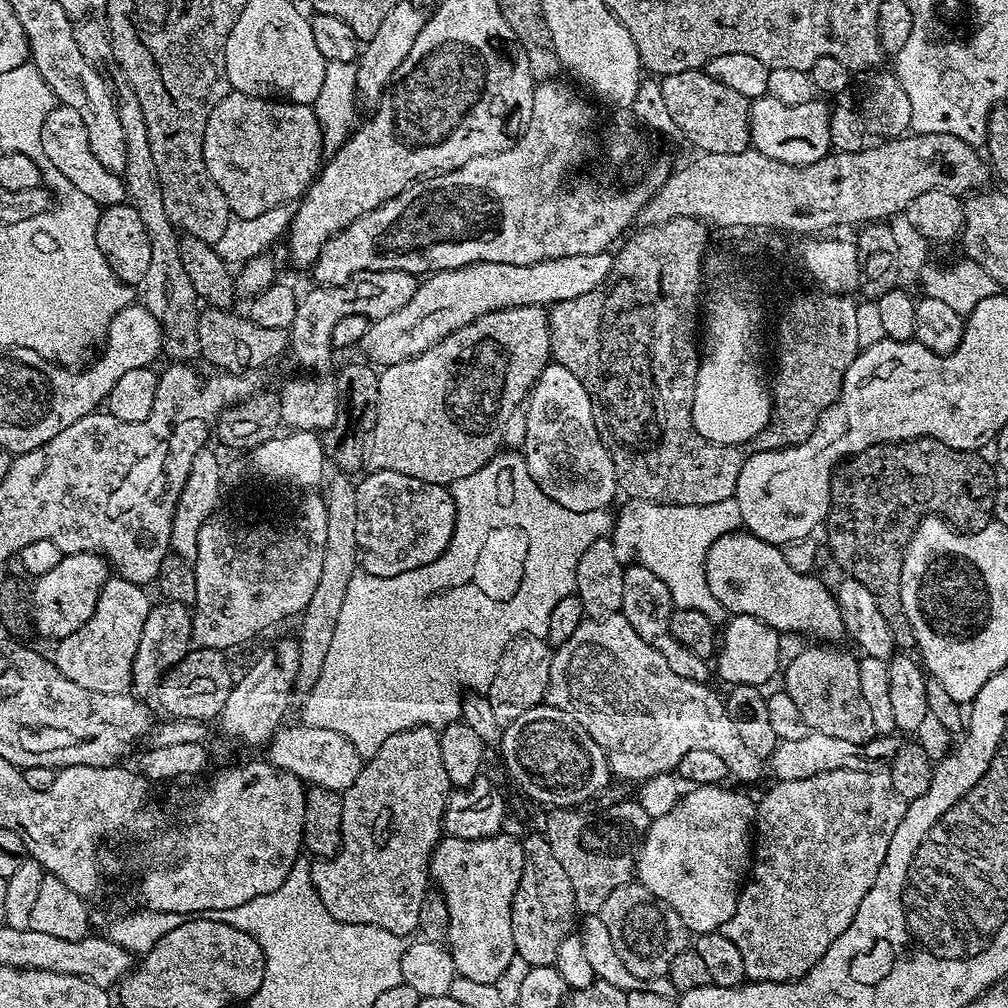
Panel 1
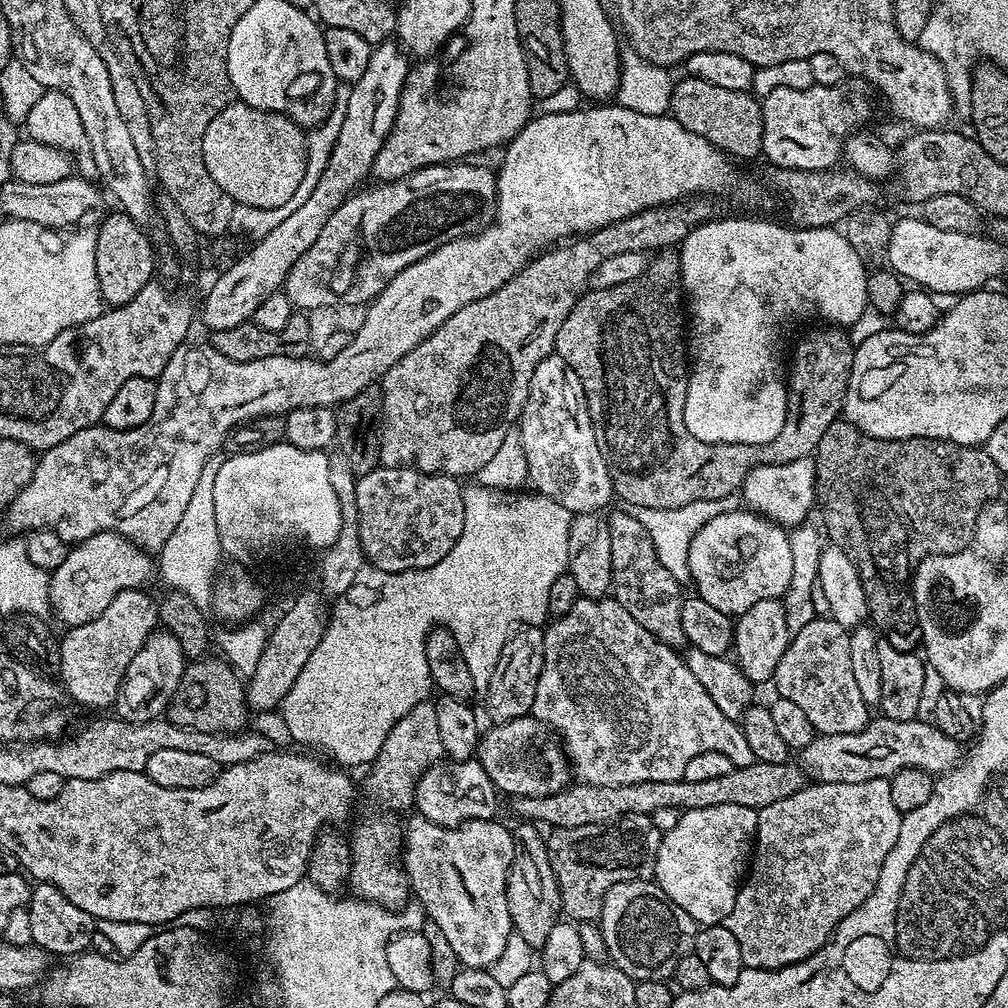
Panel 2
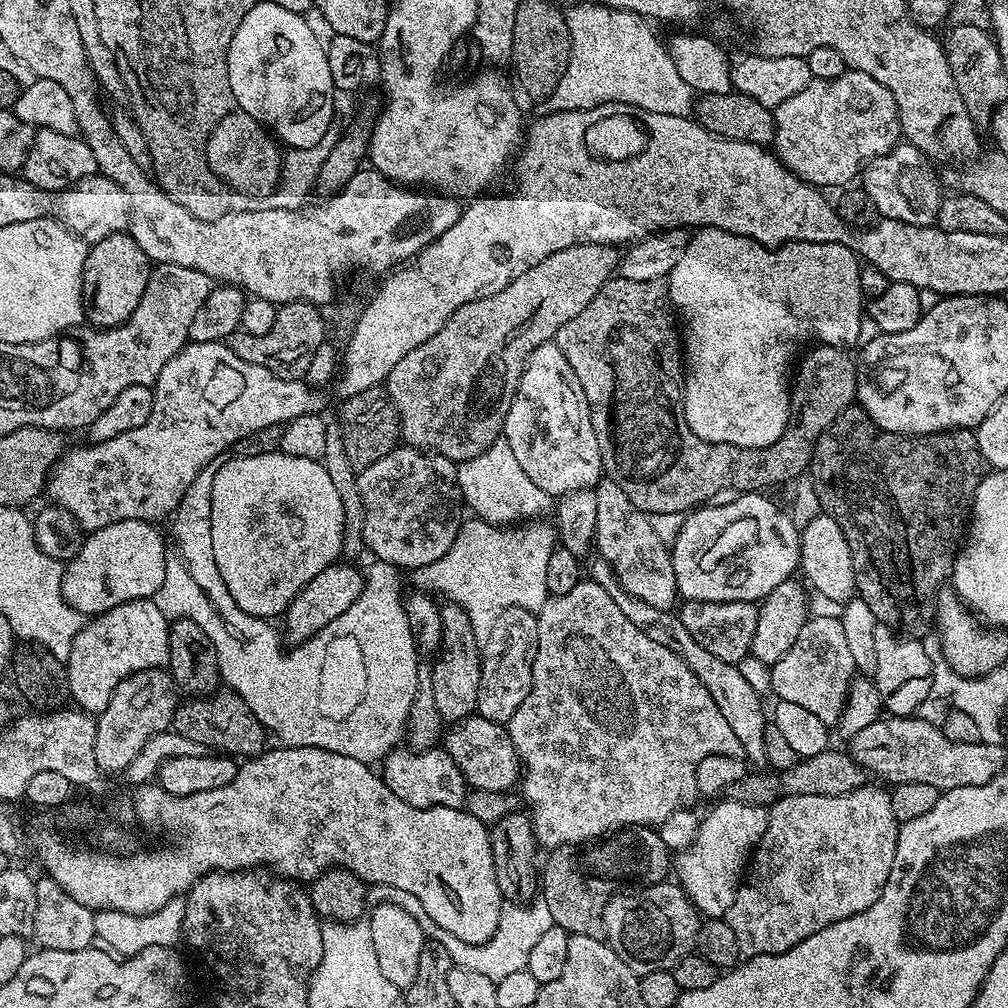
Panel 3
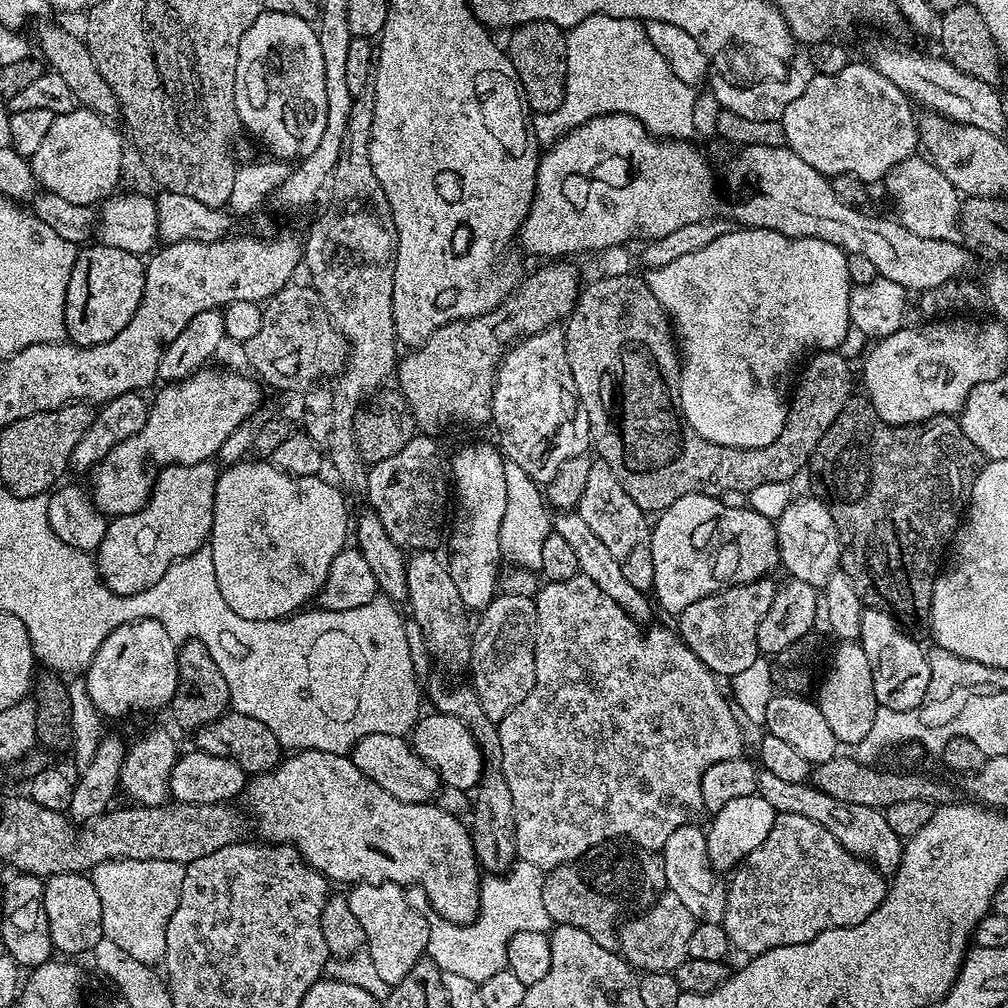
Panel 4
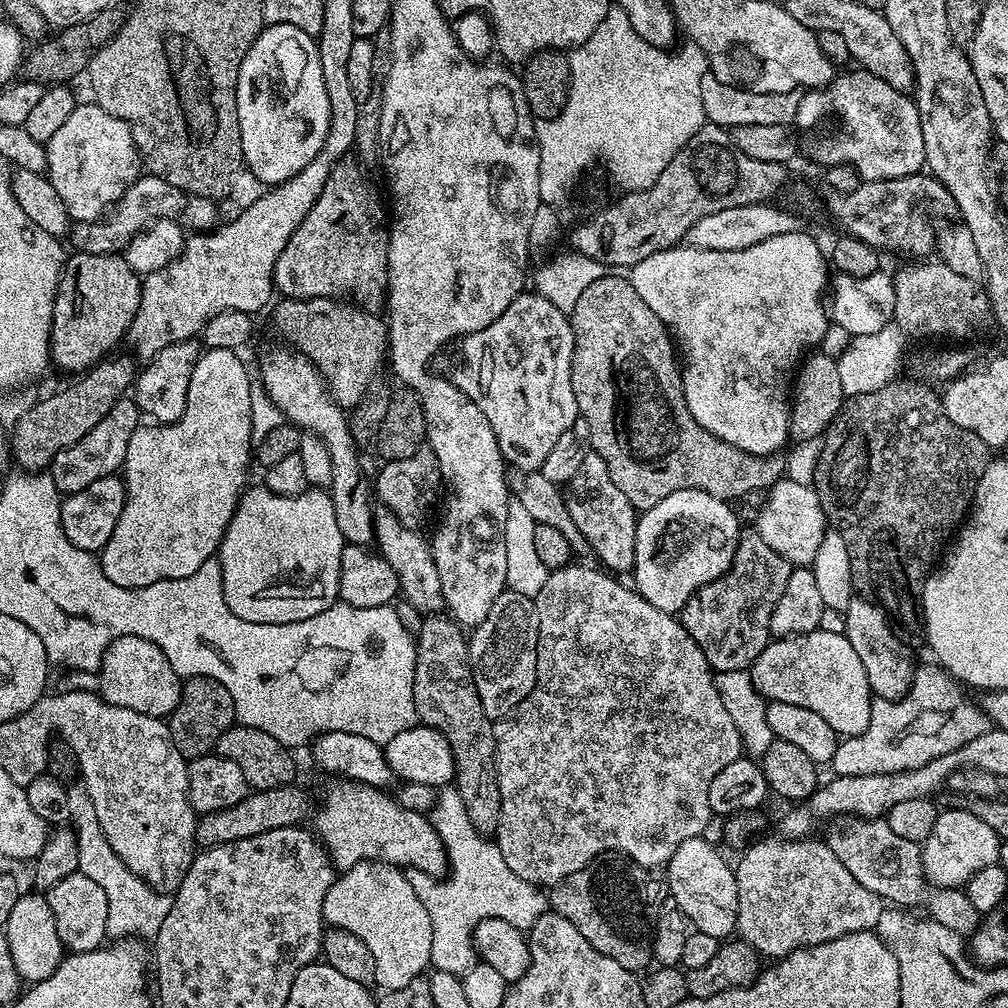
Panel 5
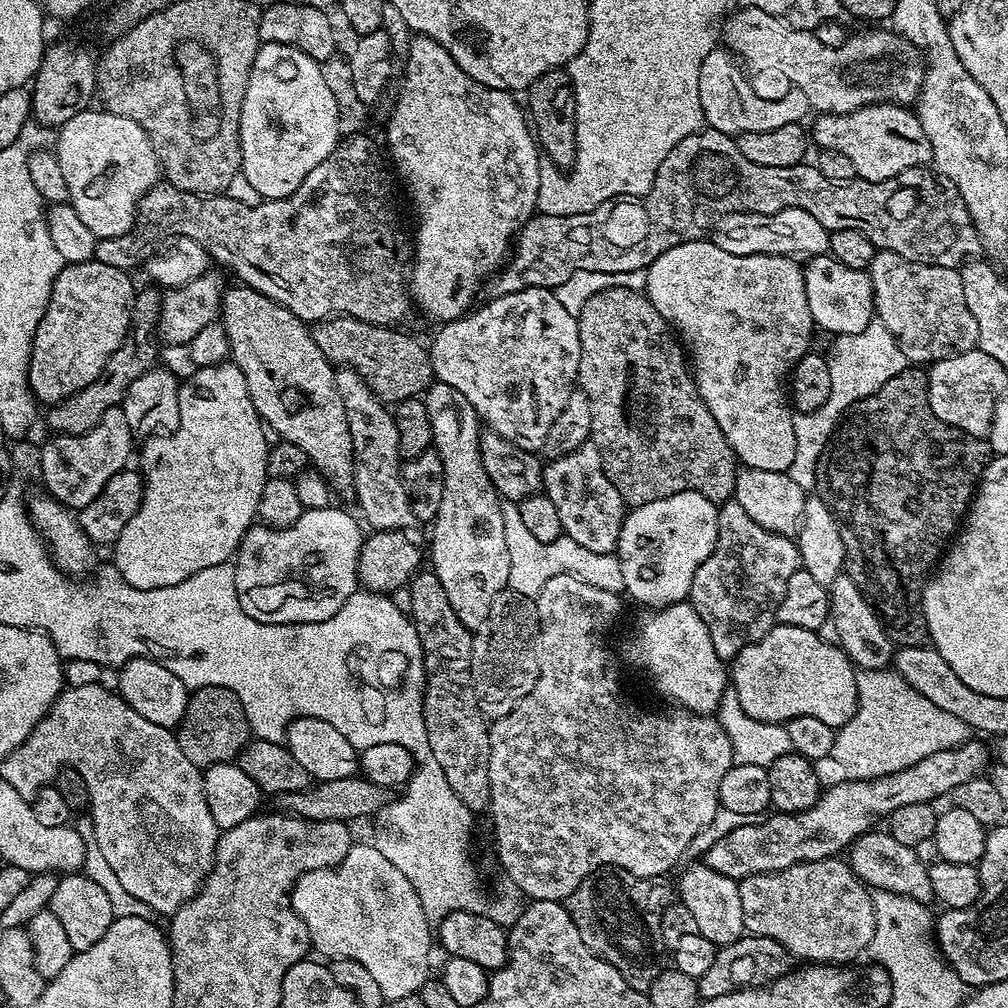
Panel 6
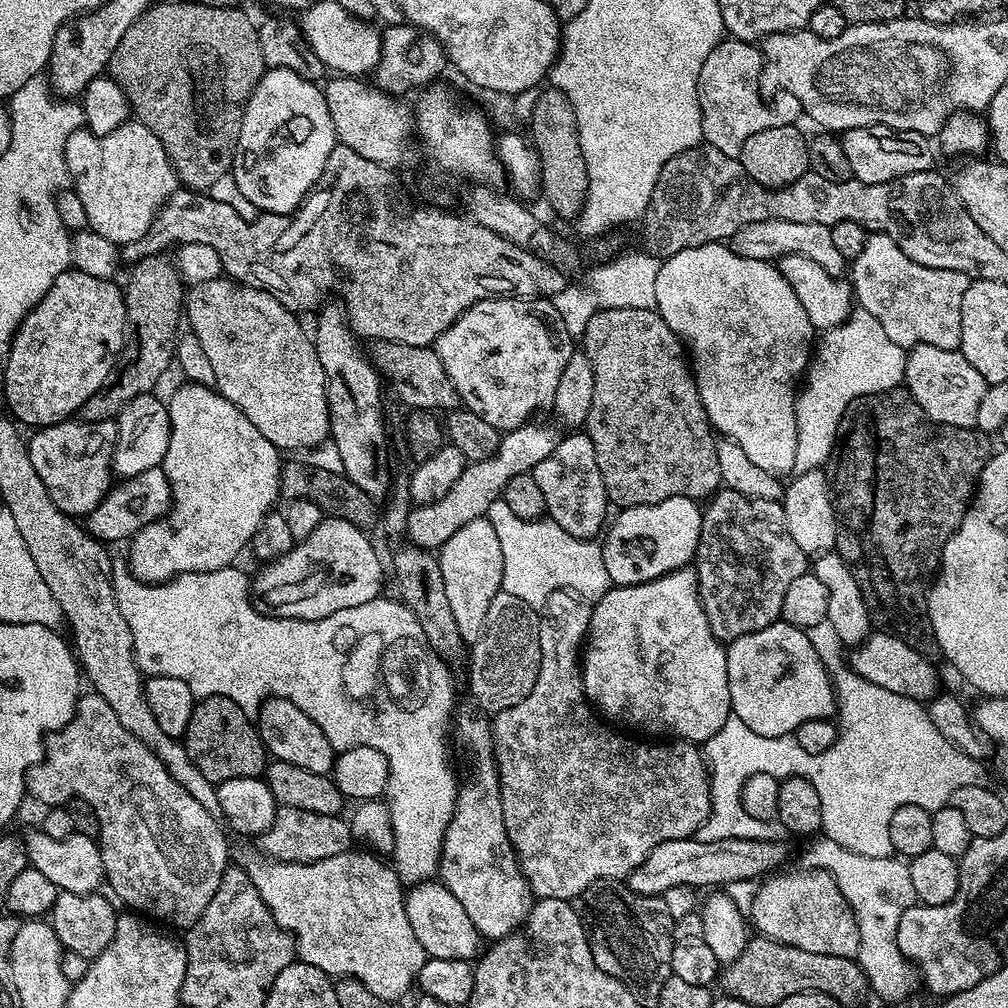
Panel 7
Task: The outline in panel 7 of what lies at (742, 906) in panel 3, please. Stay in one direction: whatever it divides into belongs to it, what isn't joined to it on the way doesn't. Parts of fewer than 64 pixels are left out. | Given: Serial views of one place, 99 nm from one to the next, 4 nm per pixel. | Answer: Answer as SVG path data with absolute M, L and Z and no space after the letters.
M803 870L792 872L789 876L775 875L763 881L760 889L753 891L750 896L750 924L761 936L768 936L783 944L796 946L802 950L810 950L810 954L834 954L835 956L855 957L860 950L860 935L856 925L856 916L848 906L840 888L832 880L829 872L819 870Z

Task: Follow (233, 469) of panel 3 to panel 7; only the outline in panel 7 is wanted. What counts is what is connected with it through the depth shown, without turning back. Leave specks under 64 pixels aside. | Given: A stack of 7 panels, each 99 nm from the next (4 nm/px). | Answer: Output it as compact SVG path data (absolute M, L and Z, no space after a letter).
M325 518L305 540L293 543L292 549L285 556L265 563L261 567L264 569L257 576L251 577L251 595L271 615L295 620L326 618L330 614L338 614L338 610L350 610L350 606L362 606L362 602L377 599L385 583L386 568L380 565L380 556L375 546L368 541L368 535L365 529L345 520Z

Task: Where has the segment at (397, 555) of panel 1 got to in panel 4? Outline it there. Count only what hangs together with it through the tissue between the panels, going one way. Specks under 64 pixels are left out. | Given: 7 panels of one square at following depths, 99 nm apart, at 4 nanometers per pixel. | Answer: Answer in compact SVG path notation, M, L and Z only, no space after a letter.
M417 434L410 442L406 442L406 446L402 446L402 450L398 450L398 454L382 458L382 462L373 464L368 469L367 507L378 514L378 522L382 522L382 527L394 543L409 553L435 549L435 544L439 540L441 543L445 535L446 521L450 516L450 460L446 452L444 456L439 442L431 438L436 439L428 434Z

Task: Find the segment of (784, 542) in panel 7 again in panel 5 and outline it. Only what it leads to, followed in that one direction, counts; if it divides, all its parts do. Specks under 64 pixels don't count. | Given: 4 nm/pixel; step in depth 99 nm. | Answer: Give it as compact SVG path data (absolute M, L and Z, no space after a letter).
M755 534L741 535L740 545L732 559L732 567L721 576L702 586L686 601L678 613L678 619L684 629L694 638L694 642L706 654L706 662L713 673L726 670L748 670L763 652L770 641L770 614L774 614L774 606L778 598L782 598L782 590L786 590L786 582L790 579L793 565L788 563L782 554L770 550L766 542Z

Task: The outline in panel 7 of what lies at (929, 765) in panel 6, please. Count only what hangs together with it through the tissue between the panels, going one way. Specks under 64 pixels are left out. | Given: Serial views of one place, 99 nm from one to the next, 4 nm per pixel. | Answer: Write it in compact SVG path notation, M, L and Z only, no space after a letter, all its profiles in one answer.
M730 838L729 840L671 840L662 842L650 850L650 854L627 876L626 883L630 890L643 896L664 896L671 888L708 888L715 889L715 884L735 886L752 882L755 876L767 877L775 873L780 863L788 856L788 848L774 840L747 840Z

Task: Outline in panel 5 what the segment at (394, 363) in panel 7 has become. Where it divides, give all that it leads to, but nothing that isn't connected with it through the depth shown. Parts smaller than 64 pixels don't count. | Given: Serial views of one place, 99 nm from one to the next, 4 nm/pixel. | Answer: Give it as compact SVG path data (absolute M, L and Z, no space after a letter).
M319 296L309 300L294 300L284 298L276 309L273 307L272 324L281 336L281 341L287 342L295 351L301 352L308 361L320 371L320 379L328 385L332 399L345 410L351 410L370 392L376 375L380 372L380 363L385 363L388 354L388 325L383 319L376 317L377 313L353 306L348 302L330 296Z

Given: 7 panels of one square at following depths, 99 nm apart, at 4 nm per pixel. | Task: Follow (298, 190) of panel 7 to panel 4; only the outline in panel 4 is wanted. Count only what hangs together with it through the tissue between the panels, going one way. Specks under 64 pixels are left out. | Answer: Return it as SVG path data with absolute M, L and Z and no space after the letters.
M261 11L254 26L242 34L234 90L238 118L245 133L257 136L273 157L285 162L309 156L322 139L322 130L326 130L326 74L322 70L322 46L318 46L315 27L294 14Z

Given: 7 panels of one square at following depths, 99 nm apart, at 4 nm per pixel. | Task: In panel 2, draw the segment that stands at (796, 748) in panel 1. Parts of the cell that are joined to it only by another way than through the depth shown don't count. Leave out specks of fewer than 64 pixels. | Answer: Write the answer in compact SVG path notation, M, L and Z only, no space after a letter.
M872 718L857 733L817 734L810 746L799 749L798 763L803 768L805 777L817 784L882 780L907 768L926 770L933 774L949 772L962 759L961 741L948 737L935 723L927 722L924 718L906 722Z

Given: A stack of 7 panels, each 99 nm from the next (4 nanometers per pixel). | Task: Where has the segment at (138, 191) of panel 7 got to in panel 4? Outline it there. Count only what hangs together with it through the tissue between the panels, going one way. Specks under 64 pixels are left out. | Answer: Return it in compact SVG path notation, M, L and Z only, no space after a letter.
M81 106L73 107L72 111L53 116L46 139L38 145L38 150L30 157L32 173L37 185L50 194L58 194L58 198L66 198L66 202L96 206L105 198L113 195L120 184L120 171L124 168L124 144L120 136L111 128L107 119L98 113Z

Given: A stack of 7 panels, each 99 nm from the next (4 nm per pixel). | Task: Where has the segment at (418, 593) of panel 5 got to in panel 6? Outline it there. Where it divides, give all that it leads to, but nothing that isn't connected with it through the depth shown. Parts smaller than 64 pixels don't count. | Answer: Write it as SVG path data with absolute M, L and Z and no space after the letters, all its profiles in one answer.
M336 368L336 385L346 406L346 426L350 426L350 442L354 454L354 501L360 507L359 515L369 529L378 532L407 533L417 527L408 491L402 475L402 457L398 446L398 426L389 405L383 404L370 386L354 369Z

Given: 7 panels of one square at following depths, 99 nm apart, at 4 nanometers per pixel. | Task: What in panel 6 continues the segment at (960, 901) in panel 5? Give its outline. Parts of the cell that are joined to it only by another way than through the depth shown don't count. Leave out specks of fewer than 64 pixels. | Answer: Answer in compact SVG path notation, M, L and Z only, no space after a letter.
M869 830L851 845L850 863L856 879L877 891L902 894L916 901L931 903L935 896L930 883L928 864L920 861L920 852L910 846L902 846L886 830Z

